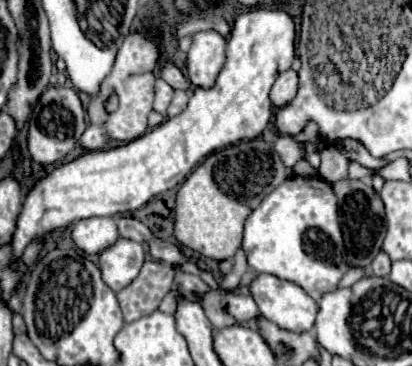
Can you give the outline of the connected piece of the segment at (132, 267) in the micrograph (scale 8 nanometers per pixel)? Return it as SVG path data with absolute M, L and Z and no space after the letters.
M120 237L116 243L100 251L98 265L104 283L112 291L124 289L136 275L140 273L140 267L144 263L144 249L140 243Z

